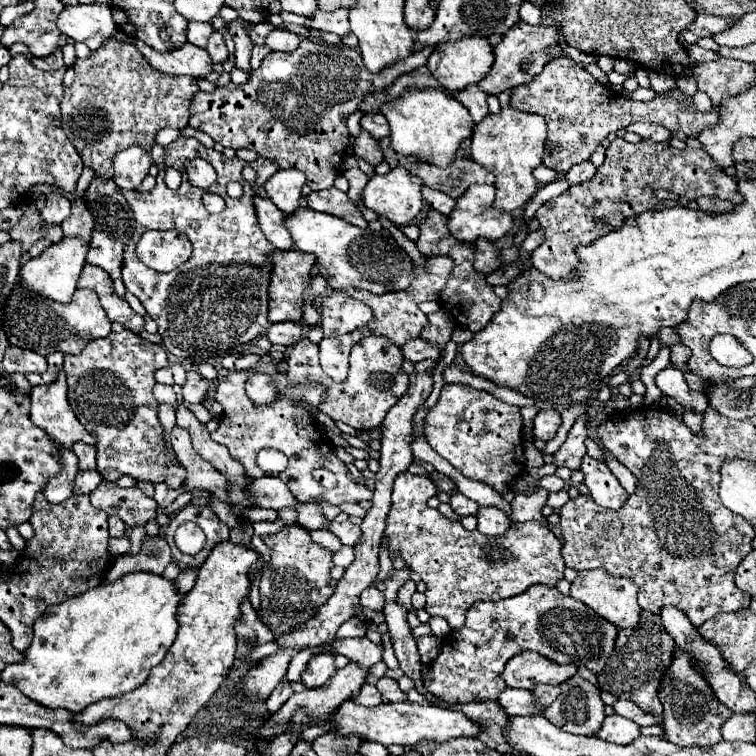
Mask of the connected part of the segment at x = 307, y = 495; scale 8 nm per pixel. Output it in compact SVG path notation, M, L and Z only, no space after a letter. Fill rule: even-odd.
M261 362L255 370L267 370L277 384L277 390L281 394L279 400L275 400L275 406L255 406L247 396L245 396L245 382L247 378L253 374L253 370L241 370L241 372L229 372L217 392L215 398L223 404L223 416L221 416L221 424L219 428L211 434L211 438L223 446L227 446L231 458L235 458L237 462L243 464L245 468L245 476L247 478L263 478L265 472L255 464L255 456L259 450L263 448L277 448L281 450L287 458L289 458L289 466L285 472L281 474L273 474L277 478L281 478L289 490L293 492L293 496L299 502L327 502L331 506L341 506L345 502L353 502L359 504L361 500L371 500L373 492L365 486L359 484L351 478L349 468L335 456L335 446L333 442L325 436L323 430L319 430L315 416L311 410L301 406L295 406L295 399L302 399L309 404L309 408L317 408L325 399L326 391L320 384L310 384L301 386L291 386L287 383L286 373L280 373L277 370L278 362ZM315 468L327 468L337 476L337 486L333 490L323 488L315 478L313 478L313 470Z

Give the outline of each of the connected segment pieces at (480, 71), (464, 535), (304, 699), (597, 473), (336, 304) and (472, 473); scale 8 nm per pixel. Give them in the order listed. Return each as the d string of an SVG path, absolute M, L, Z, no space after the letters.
M465 36L461 40L451 40L445 44L435 46L433 54L429 56L427 68L431 70L431 74L439 80L439 84L449 90L463 90L469 84L477 84L483 76L487 76L489 68L493 64L493 46L489 44L489 38L485 36Z
M409 472L399 474L393 488L393 504L387 516L385 536L389 538L389 552L401 556L425 582L427 586L427 604L425 610L431 616L441 616L449 626L461 628L465 622L465 612L477 600L503 600L517 594L523 594L533 584L555 586L563 578L565 562L561 558L561 540L541 522L531 520L511 526L503 536L483 536L479 530L465 530L459 520L449 520L439 510L427 506L433 480L427 476L415 476Z
M349 662L345 668L335 672L331 682L301 694L293 694L285 702L285 706L275 712L275 718L279 718L279 722L287 722L287 718L299 706L303 706L303 710L307 710L309 714L319 714L319 718L323 718L323 714L331 714L331 710L335 710L335 706L339 706L343 698L355 698L367 676L369 668L363 668L357 662Z
M585 456L581 462L581 472L585 474L585 486L601 507L619 509L629 498L625 488L619 484L619 480L613 476L603 460Z
M331 294L321 304L321 330L325 336L343 336L373 320L373 310L349 294Z
M445 384L441 390L441 396L437 404L429 410L427 416L427 426L425 426L425 436L429 446L449 460L453 466L457 466L467 478L479 480L483 484L489 484L497 492L507 492L509 484L525 470L523 466L523 438L521 438L521 414L517 406L505 404L497 400L495 396L475 390L467 384Z

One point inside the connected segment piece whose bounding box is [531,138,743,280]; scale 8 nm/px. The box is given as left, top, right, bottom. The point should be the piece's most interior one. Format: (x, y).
(625, 185)

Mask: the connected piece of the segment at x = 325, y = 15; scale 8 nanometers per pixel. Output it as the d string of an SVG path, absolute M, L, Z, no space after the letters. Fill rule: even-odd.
M337 8L333 12L323 12L315 14L313 22L305 22L305 28L315 28L321 32L333 32L337 36L347 36L349 30L349 12L345 8Z

